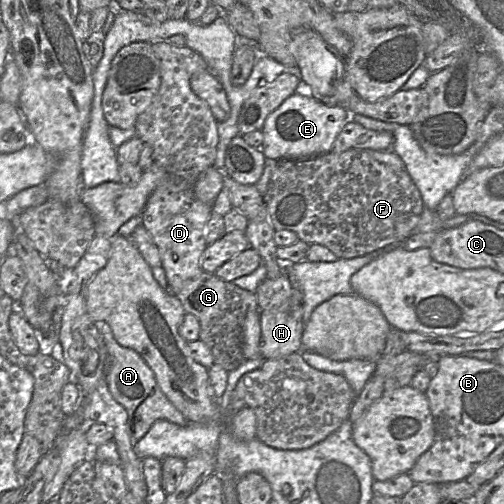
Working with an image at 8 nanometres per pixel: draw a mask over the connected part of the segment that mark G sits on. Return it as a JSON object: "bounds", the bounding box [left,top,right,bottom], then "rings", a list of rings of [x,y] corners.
{"bounds":[177,271,260,372],"rings":[[[202,271],[197,277],[192,278],[186,285],[178,290],[177,298],[181,301],[186,313],[191,313],[200,322],[199,339],[209,348],[215,365],[219,365],[227,372],[237,369],[245,358],[242,352],[243,325],[248,312],[260,311],[256,294],[242,289],[233,282],[222,280],[215,273]]]}

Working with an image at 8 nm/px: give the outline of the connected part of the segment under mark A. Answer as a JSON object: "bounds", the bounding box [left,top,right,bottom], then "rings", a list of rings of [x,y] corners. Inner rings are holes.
{"bounds":[95,321,188,442],"rings":[[[97,321],[95,325],[101,333],[107,348],[106,380],[109,391],[114,400],[126,409],[130,435],[133,439],[136,442],[140,440],[153,423],[159,419],[164,419],[181,426],[186,425],[188,421],[161,391],[154,372],[142,356],[135,350],[120,345],[107,322]]]}

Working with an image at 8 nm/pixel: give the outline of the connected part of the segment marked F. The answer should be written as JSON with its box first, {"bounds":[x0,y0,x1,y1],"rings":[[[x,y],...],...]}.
{"bounds":[264,149,424,259],"rings":[[[359,149],[278,160],[264,202],[274,231],[291,230],[300,240],[321,244],[345,259],[404,242],[424,209],[421,193],[406,170],[394,170]]]}

